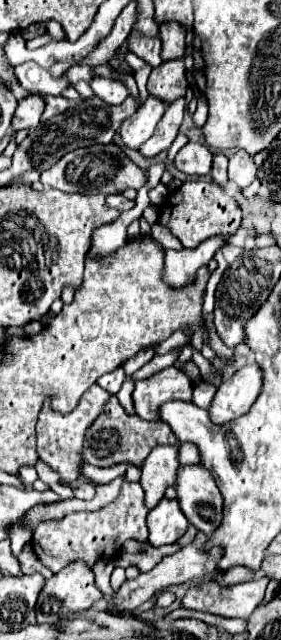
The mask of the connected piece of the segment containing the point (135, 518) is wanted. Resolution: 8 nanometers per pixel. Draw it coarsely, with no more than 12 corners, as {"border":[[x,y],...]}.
{"border":[[139,482],[95,513],[35,529],[33,549],[53,573],[73,561],[115,559],[145,541],[149,509]]}

